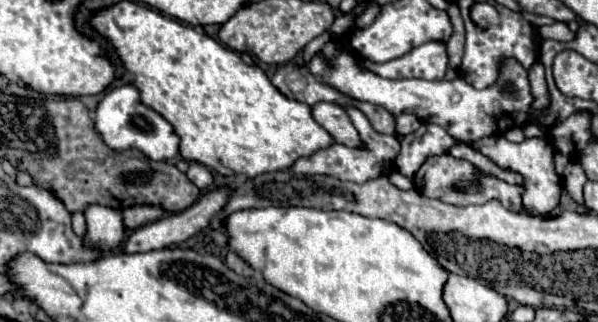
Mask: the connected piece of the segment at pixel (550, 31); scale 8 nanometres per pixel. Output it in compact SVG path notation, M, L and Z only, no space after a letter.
M553 23L553 25L543 25L541 29L539 29L539 35L541 35L541 39L555 39L555 41L569 41L569 39L573 39L573 31L565 25L565 23Z

